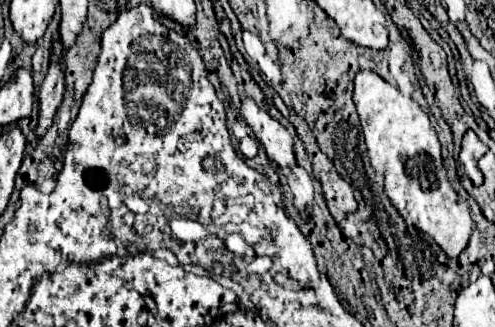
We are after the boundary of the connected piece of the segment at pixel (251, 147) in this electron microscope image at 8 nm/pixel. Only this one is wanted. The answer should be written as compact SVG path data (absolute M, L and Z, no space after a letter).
M245 136L245 138L241 138L241 140L239 140L239 150L243 152L243 156L247 156L247 158L253 158L253 156L257 156L259 144L257 144L257 140L255 140L255 138L251 138L251 136Z

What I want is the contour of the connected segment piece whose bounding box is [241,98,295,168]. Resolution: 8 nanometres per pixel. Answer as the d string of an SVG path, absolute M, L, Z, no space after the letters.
M251 98L241 102L241 114L245 122L255 132L259 144L263 146L269 162L279 168L295 166L295 148L293 136L283 128L273 116L263 112Z

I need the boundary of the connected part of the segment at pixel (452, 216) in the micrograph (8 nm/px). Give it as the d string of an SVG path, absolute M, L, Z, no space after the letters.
M363 70L355 76L353 94L357 114L369 152L371 166L385 178L385 192L407 224L429 234L449 258L457 258L473 232L473 220L465 200L459 204L459 194L447 180L441 160L441 144L437 132L423 108L399 92L397 86L385 82L379 74Z

